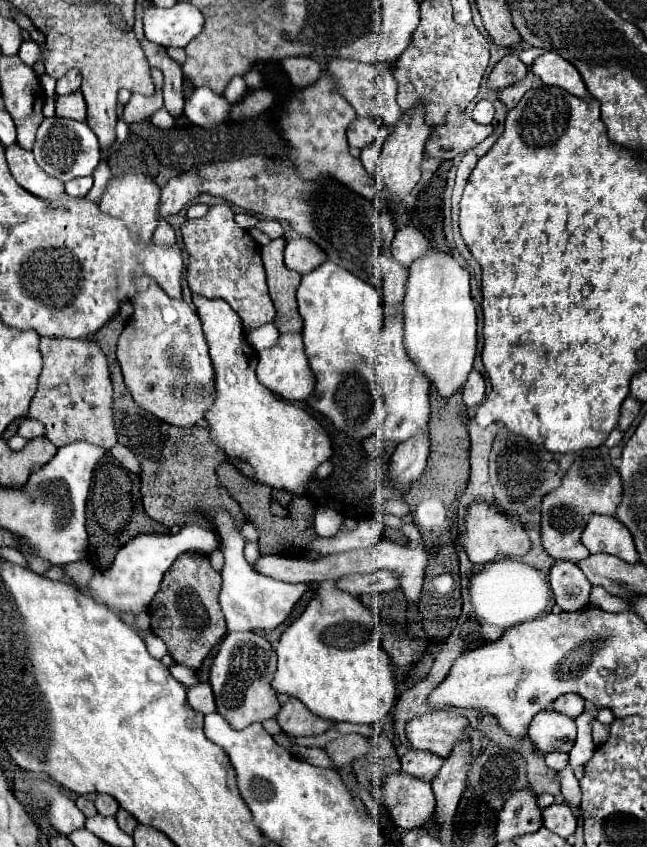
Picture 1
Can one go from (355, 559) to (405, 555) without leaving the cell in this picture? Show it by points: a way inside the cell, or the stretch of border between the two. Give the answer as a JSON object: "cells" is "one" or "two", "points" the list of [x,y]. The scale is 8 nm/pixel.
{"cells":"one","points":[[379,556]]}

